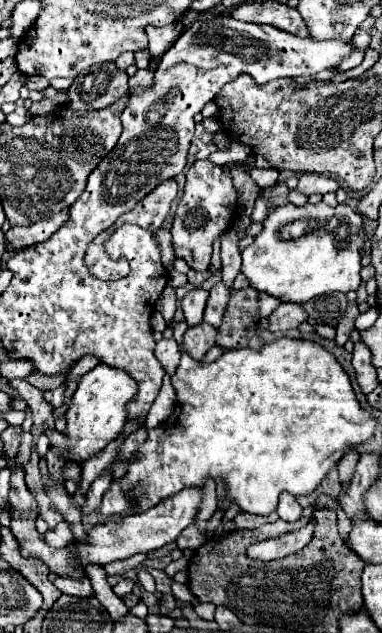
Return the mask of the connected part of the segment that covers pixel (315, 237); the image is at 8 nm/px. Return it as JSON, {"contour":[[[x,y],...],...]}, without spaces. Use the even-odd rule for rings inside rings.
{"contour":[[[289,202],[283,206],[275,206],[267,214],[259,236],[255,236],[253,244],[243,250],[241,272],[255,290],[275,296],[281,302],[303,304],[327,292],[345,294],[349,290],[357,290],[361,284],[359,270],[363,244],[363,218],[353,212],[351,206],[327,206],[325,202],[307,202],[303,206],[295,206]],[[293,220],[305,220],[307,232],[295,240],[281,240],[281,228]]]}

